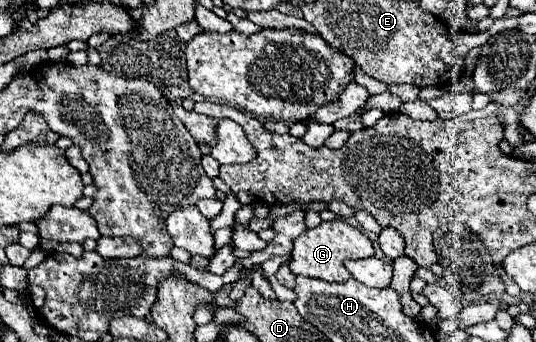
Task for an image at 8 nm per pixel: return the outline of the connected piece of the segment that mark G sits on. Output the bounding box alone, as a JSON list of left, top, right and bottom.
[290,218,374,282]

